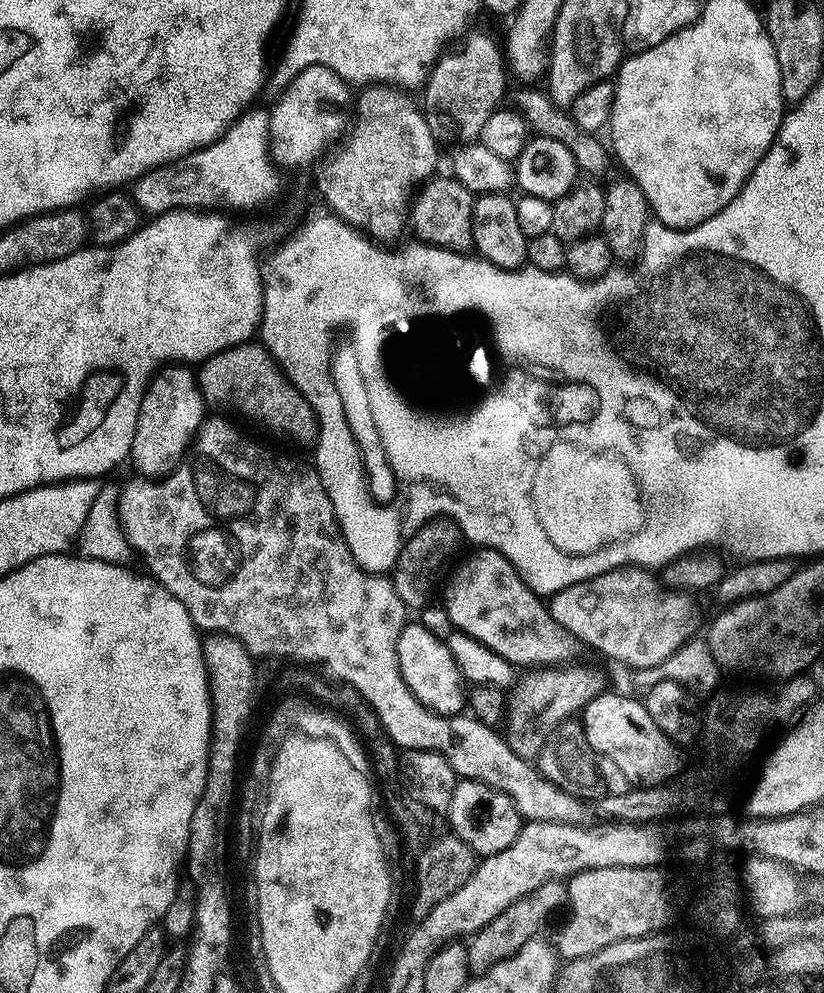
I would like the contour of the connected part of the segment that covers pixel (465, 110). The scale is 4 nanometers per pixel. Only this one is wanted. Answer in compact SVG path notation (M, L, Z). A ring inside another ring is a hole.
M471 32L463 37L465 40L460 52L445 51L433 65L423 89L422 100L429 109L432 107L438 115L445 116L462 131L480 134L487 120L501 107L506 57L499 39L495 40L488 32Z

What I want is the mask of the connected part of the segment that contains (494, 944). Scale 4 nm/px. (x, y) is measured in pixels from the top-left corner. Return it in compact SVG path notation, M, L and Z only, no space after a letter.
M563 881L544 883L538 890L532 891L526 898L519 899L514 905L498 914L483 930L476 932L467 943L465 967L471 975L480 975L500 960L516 953L535 937L535 932L550 912L567 903L568 887Z

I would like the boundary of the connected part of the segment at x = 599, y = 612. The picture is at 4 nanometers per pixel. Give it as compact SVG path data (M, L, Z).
M645 567L616 568L574 584L574 635L630 670L650 669L664 663L693 635L691 599L689 593L665 588Z

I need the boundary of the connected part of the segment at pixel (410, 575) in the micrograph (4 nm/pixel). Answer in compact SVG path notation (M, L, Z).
M441 518L429 521L403 541L400 556L390 569L390 579L398 598L408 610L427 608L433 599L432 591L444 572L444 567L452 560L456 547L462 544L459 527L452 519Z

